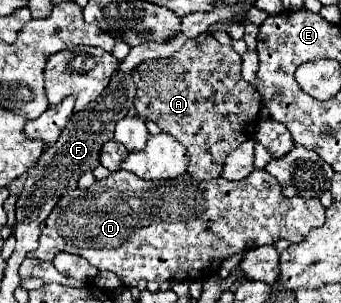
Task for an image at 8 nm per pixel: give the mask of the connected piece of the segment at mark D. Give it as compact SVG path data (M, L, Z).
M123 169L111 173L107 179L103 181L95 181L93 187L81 191L81 189L75 189L67 195L61 198L61 201L53 207L51 215L43 221L43 227L41 227L41 237L39 237L39 247L35 251L31 251L29 255L35 257L35 259L41 259L41 261L53 261L53 257L59 253L59 251L67 251L67 253L75 253L75 255L83 255L87 257L89 261L97 263L97 269L109 269L113 271L127 287L135 287L141 279L145 281L195 281L195 279L209 279L209 277L215 277L221 263L231 257L231 255L237 255L237 253L243 253L243 251L249 251L253 247L261 247L261 245L269 245L269 243L275 243L279 239L287 239L291 243L299 243L313 227L321 227L325 223L325 207L321 205L319 199L303 199L303 197L293 197L293 199L287 199L281 195L281 185L277 183L277 179L273 175L269 175L265 169L255 169L247 179L241 179L241 181L227 181L227 179L211 179L211 181L197 181L193 179L191 175L185 175L185 177L179 177L179 179L171 179L171 181L145 181L145 179L139 179L137 175L131 175Z

